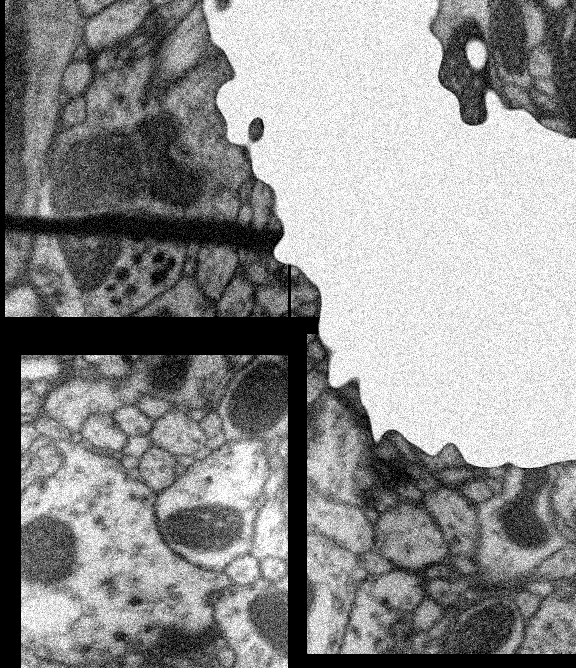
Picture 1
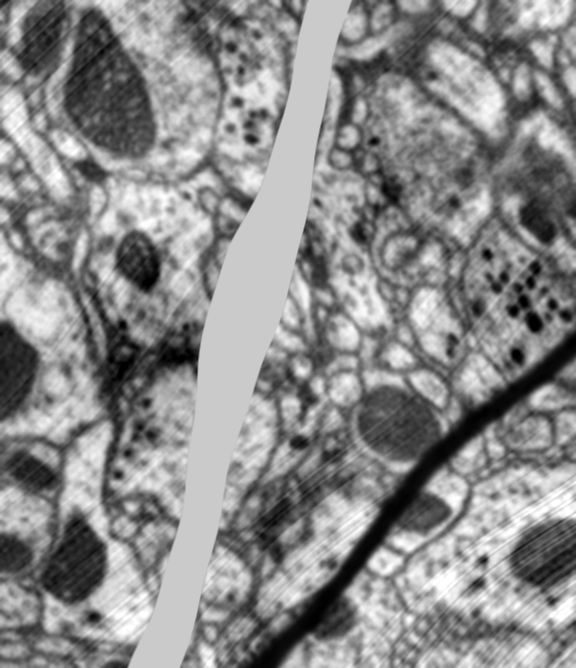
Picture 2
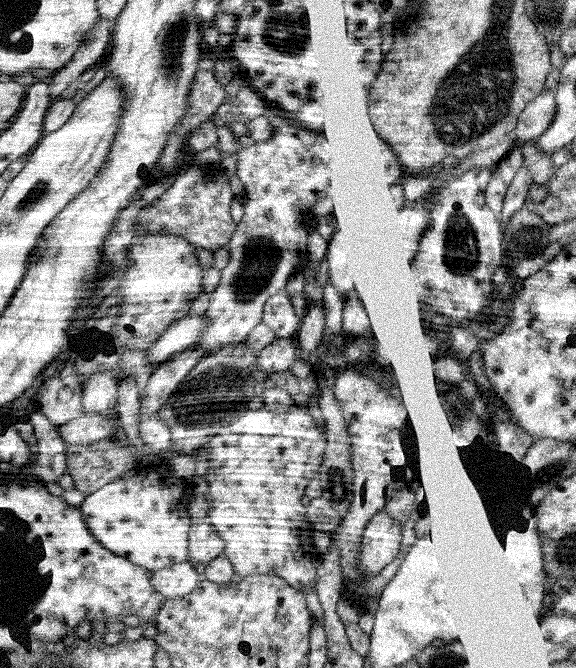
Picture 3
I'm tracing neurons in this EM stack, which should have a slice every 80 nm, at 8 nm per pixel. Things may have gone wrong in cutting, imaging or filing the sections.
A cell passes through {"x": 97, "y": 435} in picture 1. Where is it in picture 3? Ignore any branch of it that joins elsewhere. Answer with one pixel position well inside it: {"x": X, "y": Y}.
{"x": 13, "y": 450}

